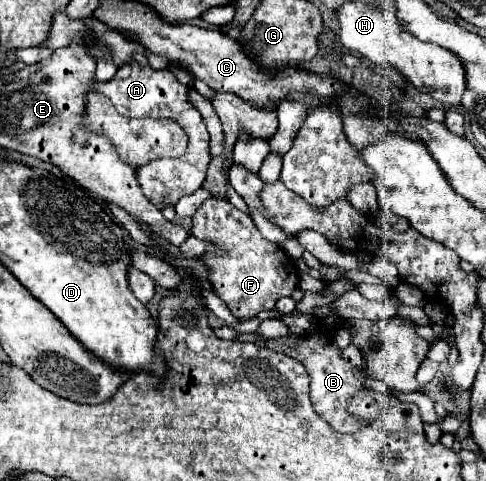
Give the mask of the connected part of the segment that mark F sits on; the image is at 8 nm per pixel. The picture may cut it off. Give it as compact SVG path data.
M206 200L192 216L190 232L208 242L202 260L208 268L212 290L224 300L234 318L250 320L260 310L272 310L278 298L290 296L298 287L299 272L292 258L282 252L280 246L268 242L258 232L252 218L234 208L228 200Z

